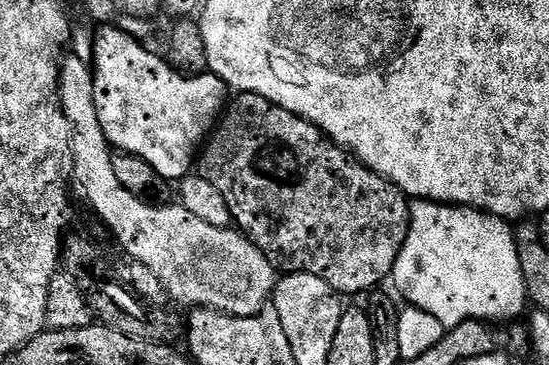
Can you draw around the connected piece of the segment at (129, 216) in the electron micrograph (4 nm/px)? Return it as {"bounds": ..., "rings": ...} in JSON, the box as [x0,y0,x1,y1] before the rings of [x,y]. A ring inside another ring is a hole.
{"bounds":[61,54,279,316],"rings":[[[75,54],[64,57],[61,65],[61,105],[67,122],[73,127],[73,180],[81,187],[87,203],[93,212],[109,227],[117,244],[129,255],[130,261],[143,262],[149,270],[154,271],[159,282],[163,282],[168,299],[178,300],[193,308],[214,308],[228,316],[257,316],[261,309],[270,303],[273,287],[277,285],[279,273],[273,267],[269,257],[264,256],[244,232],[236,227],[220,228],[195,218],[191,210],[182,208],[180,203],[170,202],[163,205],[148,204],[146,200],[135,198],[131,190],[125,189],[115,175],[113,165],[114,153],[103,126],[99,123],[99,110],[95,110],[95,82],[90,61]]]}

